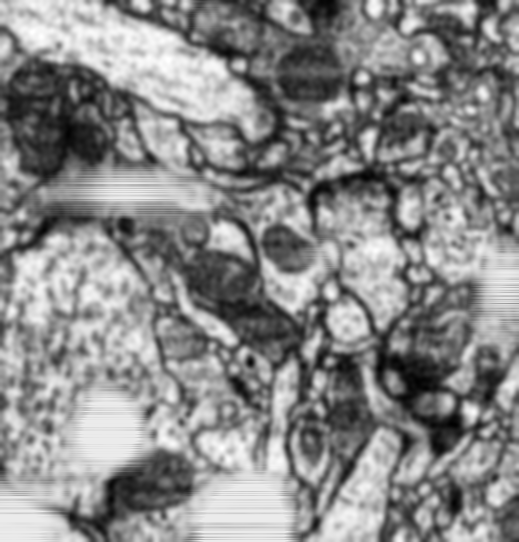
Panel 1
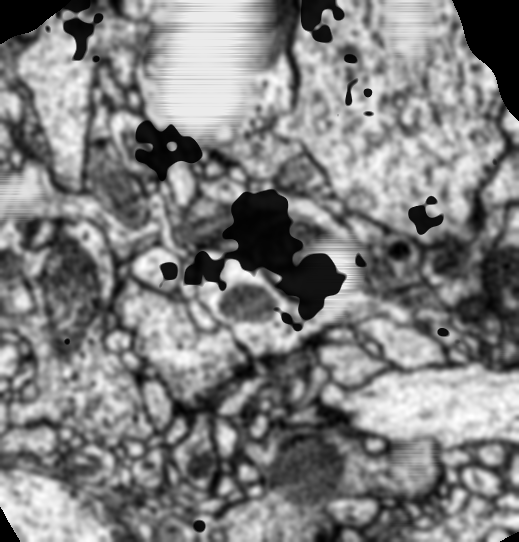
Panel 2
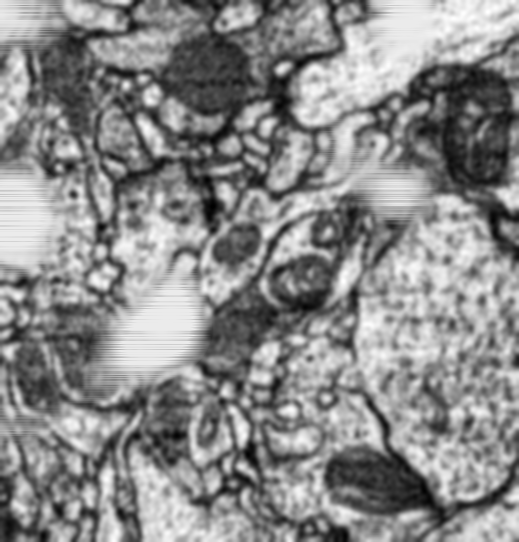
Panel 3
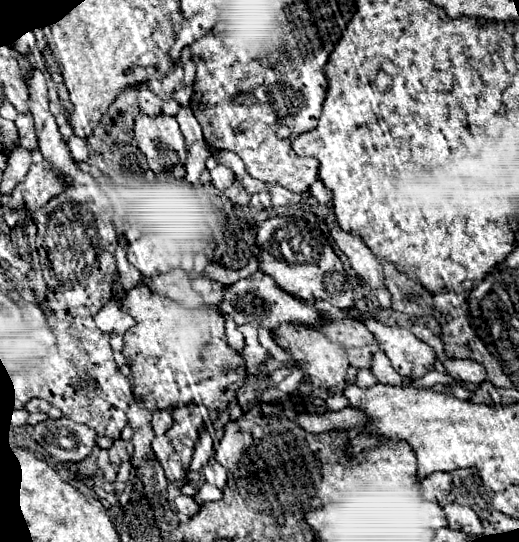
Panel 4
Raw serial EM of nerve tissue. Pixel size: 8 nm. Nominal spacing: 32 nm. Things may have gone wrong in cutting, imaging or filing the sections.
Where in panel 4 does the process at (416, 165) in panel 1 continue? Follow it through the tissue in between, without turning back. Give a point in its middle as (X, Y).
(160, 421)

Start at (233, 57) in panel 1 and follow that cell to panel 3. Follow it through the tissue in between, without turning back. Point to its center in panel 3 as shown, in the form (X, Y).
(281, 69)

